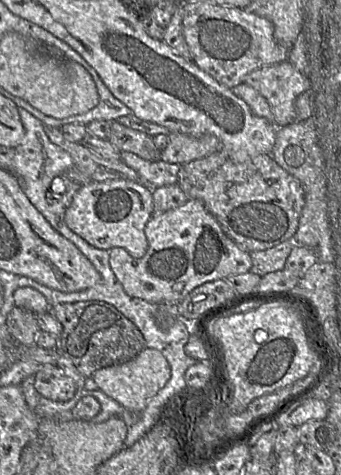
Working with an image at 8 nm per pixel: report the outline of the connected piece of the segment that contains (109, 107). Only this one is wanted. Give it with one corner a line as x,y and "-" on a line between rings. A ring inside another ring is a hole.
93,76
93,79
98,91
98,104
86,113
66,117
68,120
67,124
87,125
94,120
112,121
132,114
131,110
126,105
114,97
99,76

